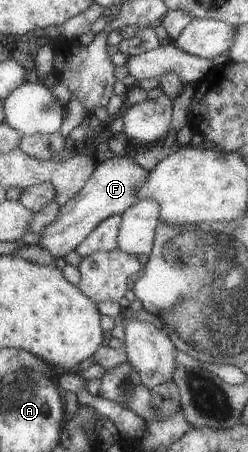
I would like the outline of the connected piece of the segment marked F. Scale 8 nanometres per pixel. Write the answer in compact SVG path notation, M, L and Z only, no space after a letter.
M116 155L108 158L106 162L98 166L94 176L79 195L72 198L68 204L61 206L61 213L56 221L52 222L42 234L40 234L40 248L48 250L56 259L66 258L72 251L76 251L104 223L110 216L128 211L138 202L136 188L144 184L148 178L148 171L139 166L132 156Z

